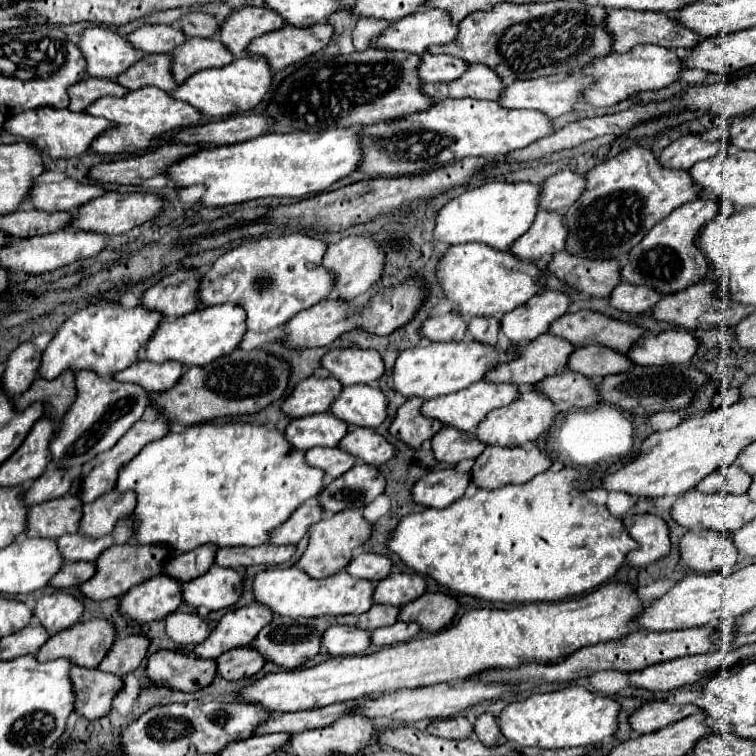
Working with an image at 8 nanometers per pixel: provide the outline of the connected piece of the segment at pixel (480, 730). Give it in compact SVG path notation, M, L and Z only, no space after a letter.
M483 713L483 715L477 717L477 721L475 721L475 735L477 735L477 739L481 743L485 743L489 747L491 745L503 745L503 743L507 743L507 739L501 733L493 713Z

